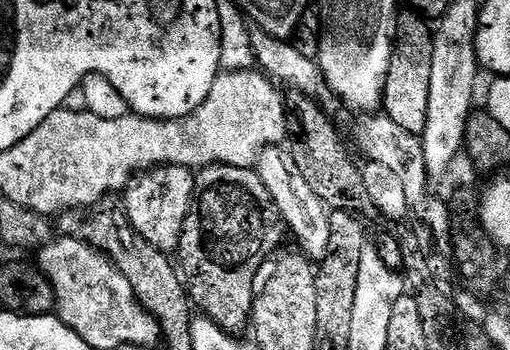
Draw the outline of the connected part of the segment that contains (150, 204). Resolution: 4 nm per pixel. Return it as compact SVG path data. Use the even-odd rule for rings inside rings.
M157 166L137 175L124 191L122 207L129 227L160 253L175 253L195 189L195 173L186 166Z

